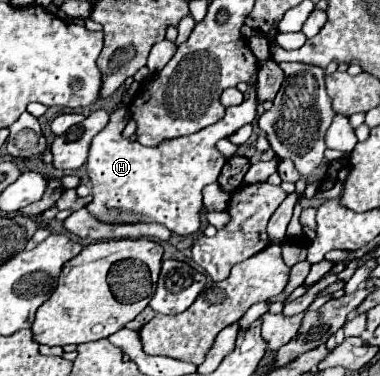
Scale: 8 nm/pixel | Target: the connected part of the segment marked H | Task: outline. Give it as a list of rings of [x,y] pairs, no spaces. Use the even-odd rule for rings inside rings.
[[[245,99],[241,105],[229,107],[219,125],[211,125],[189,137],[179,137],[177,141],[165,141],[157,149],[122,136],[129,116],[126,108],[111,111],[107,127],[91,141],[87,173],[93,183],[93,201],[87,209],[105,223],[157,221],[179,235],[199,231],[203,209],[201,189],[217,181],[225,163],[225,157],[215,151],[215,143],[255,119],[255,99]]]

